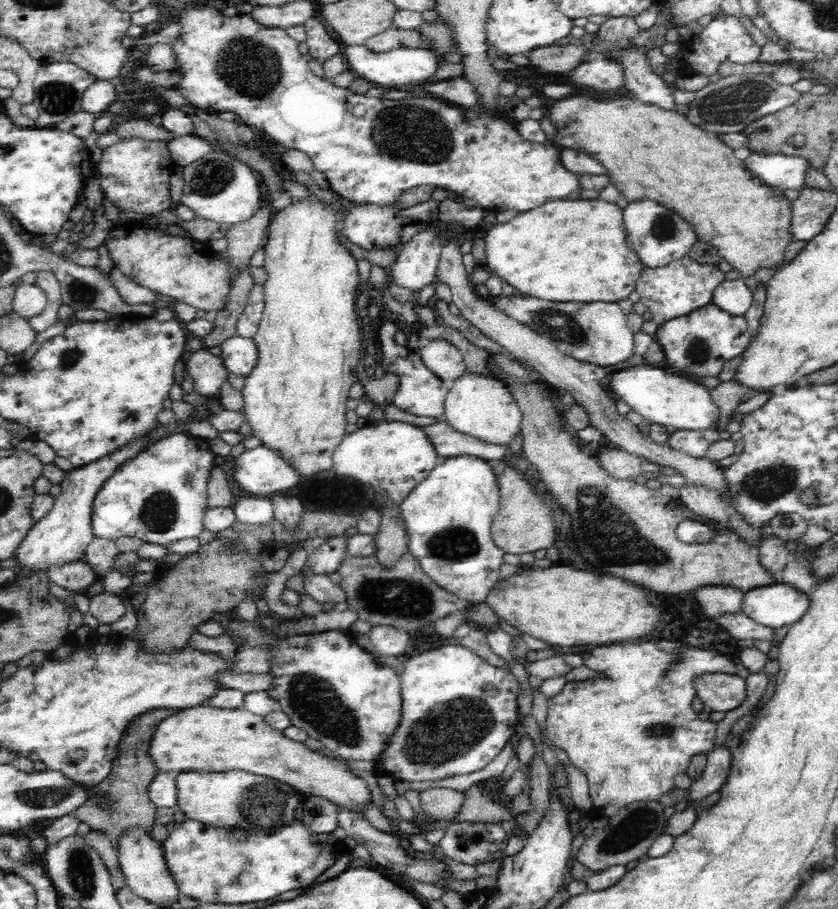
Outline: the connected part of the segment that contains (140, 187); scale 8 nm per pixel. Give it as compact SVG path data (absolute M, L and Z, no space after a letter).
M122 138L120 142L112 143L99 151L97 159L98 166L94 167L94 174L99 176L105 196L120 210L142 219L148 215L173 210L168 183L175 176L177 166L169 159L166 142L146 138Z

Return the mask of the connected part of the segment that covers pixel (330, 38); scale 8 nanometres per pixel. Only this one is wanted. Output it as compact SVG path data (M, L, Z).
M317 15L310 17L303 25L306 30L305 43L309 47L309 59L315 59L324 64L342 50L342 44Z

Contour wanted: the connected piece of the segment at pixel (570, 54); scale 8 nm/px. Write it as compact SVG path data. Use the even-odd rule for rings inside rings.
M576 44L552 45L532 50L526 55L532 68L550 75L566 73L584 64L584 60L588 60L588 49L585 46L576 46Z

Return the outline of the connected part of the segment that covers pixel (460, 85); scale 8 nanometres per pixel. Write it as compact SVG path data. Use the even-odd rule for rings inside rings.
M461 77L434 83L422 83L422 88L426 92L458 108L472 108L480 102L480 95L475 86L474 83L468 83Z

